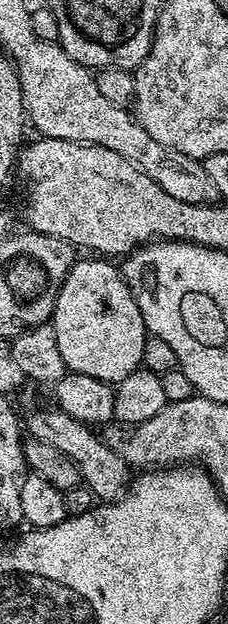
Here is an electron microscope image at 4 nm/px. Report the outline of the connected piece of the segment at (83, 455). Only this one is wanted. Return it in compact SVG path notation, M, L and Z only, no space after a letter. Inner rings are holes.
M51 408L52 410L36 410L29 418L26 418L26 430L31 437L46 444L54 444L58 452L70 456L70 460L78 468L80 480L83 485L92 491L100 500L115 500L125 493L130 486L130 467L127 460L121 455L119 449L107 446L99 438L93 427L85 422L74 420L65 410ZM29 430L29 431L28 431Z

